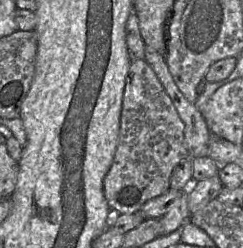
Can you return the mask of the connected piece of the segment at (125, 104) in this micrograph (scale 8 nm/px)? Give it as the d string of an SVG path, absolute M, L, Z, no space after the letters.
M132 59L122 100L118 145L103 181L104 196L109 207L121 214L138 213L147 201L169 191L172 172L184 158L190 156L184 141L183 121L152 67L144 59Z

